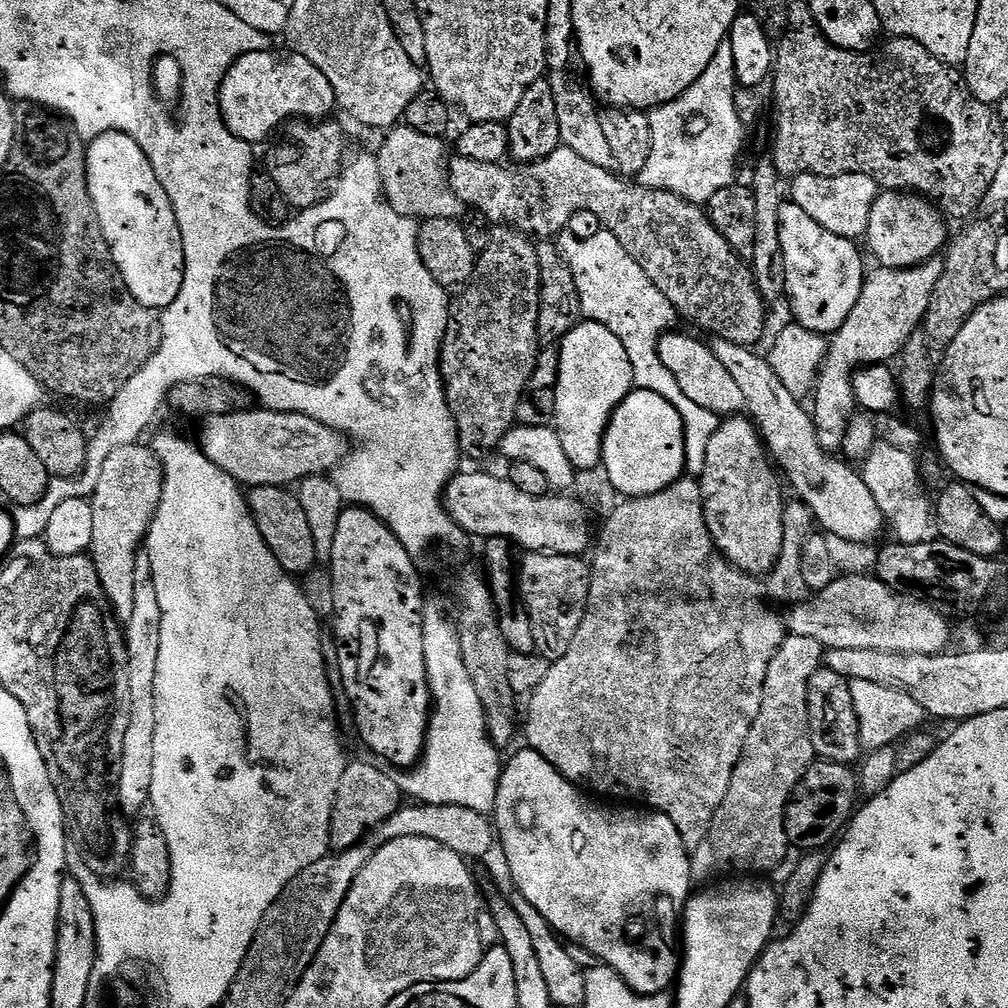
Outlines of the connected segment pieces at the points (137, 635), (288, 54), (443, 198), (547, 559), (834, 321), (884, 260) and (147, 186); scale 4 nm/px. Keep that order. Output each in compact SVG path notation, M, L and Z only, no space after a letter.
M141 550L136 555L134 562L134 614L123 625L124 641L126 642L126 654L128 655L128 669L130 670L130 727L126 729L126 739L122 745L122 774L118 776L118 798L120 799L120 811L129 818L136 818L141 815L143 808L149 807L152 795L150 786L154 782L154 726L156 725L156 703L154 702L154 674L158 670L158 650L162 643L162 606L158 606L158 590L154 590L154 578L152 577L152 567L150 566L150 554L147 550Z
M291 50L251 52L234 62L220 84L220 117L242 142L259 146L272 131L299 118L323 121L338 105L330 78L302 54Z
M407 126L393 127L385 136L388 137L380 152L375 153L375 158L388 205L398 210L398 214L410 216L417 222L430 218L460 220L463 212L466 212L466 205L448 181L446 161L450 156L450 148L448 152L447 146L443 144L445 141L438 136L418 134L418 130Z
M528 552L525 557L518 564L520 601L530 614L530 626L534 626L536 652L551 662L566 654L578 626L582 626L590 598L592 565L579 556L559 556L556 552Z
M786 202L778 210L778 230L782 255L786 258L786 301L792 307L795 323L808 332L834 334L850 318L866 279L866 267L857 245L838 234L830 234L802 206Z
M884 190L879 193L870 210L866 241L868 248L876 255L876 264L882 268L913 268L916 264L924 264L927 260L939 257L949 243L946 217L933 201L907 190Z
M107 132L86 148L88 189L112 251L116 271L122 274L130 294L144 308L163 310L178 298L184 281L184 247L174 206L150 166L150 158L130 134Z

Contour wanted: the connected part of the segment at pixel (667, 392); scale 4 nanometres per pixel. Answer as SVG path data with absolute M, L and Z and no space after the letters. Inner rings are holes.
M563 231L558 237L558 247L563 252L570 270L573 271L577 282L578 298L581 299L581 310L584 320L593 320L606 330L618 334L622 346L626 346L626 354L630 354L632 367L632 383L636 388L645 388L654 394L662 394L666 402L670 402L682 414L684 423L684 441L686 442L687 475L699 478L706 466L706 446L710 446L710 438L714 438L718 427L718 417L710 410L702 410L695 402L690 402L686 394L682 394L682 386L674 382L674 374L664 364L660 354L660 341L669 331L668 328L678 313L672 303L646 278L646 270L630 258L630 254L614 238L614 234L601 231L594 238L579 240L570 231ZM668 328L668 329L667 329Z

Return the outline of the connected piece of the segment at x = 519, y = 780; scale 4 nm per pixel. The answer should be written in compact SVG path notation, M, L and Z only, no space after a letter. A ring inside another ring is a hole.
M523 750L517 756L507 757L500 773L498 790L496 791L496 807L494 809L494 827L498 842L506 850L507 861L510 862L511 873L515 891L525 896L525 900L551 926L553 931L559 934L565 941L573 940L580 948L585 948L592 956L597 956L601 965L613 968L626 983L640 996L658 996L669 991L668 987L675 985L678 973L681 969L681 953L678 951L678 936L672 933L672 920L663 916L668 912L672 904L684 906L689 900L694 888L692 879L692 861L690 849L682 842L682 834L678 834L678 826L666 818L666 814L651 810L641 810L636 806L612 806L616 808L603 808L595 799L589 798L577 785L571 784L542 754L531 750Z

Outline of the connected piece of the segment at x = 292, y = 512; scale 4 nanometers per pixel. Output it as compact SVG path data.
M258 486L247 493L248 509L266 542L266 546L278 558L284 571L300 578L303 572L317 567L313 535L310 534L309 519L295 491L274 486Z

